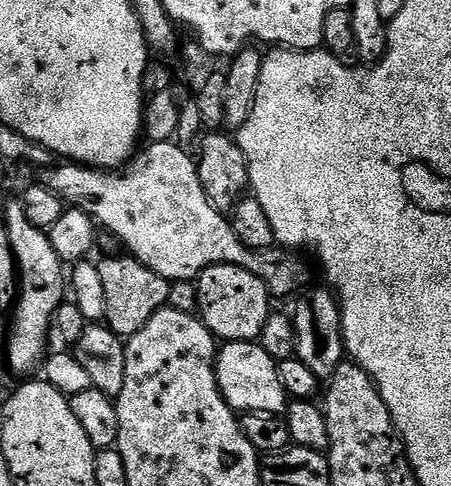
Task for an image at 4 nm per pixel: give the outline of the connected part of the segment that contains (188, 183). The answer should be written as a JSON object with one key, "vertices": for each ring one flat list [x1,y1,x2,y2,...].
{"vertices":[[177,141,152,142,145,148,146,151,143,149,125,167,126,175,122,175,122,172,111,172,106,168,58,164,53,168,39,169,37,181,59,194,63,202,73,209,91,215,103,231,111,230,130,249,127,251,133,257,170,282,188,282,197,279,198,275,203,274,209,266,228,264,252,272,252,276,259,278,275,299,286,298,289,294,297,295,307,285,305,282,310,274,310,266,298,255,301,253,290,248,250,250,241,242,231,226,231,219,223,211,212,208,200,184,197,161,191,155,189,158,186,155,189,153]]}

